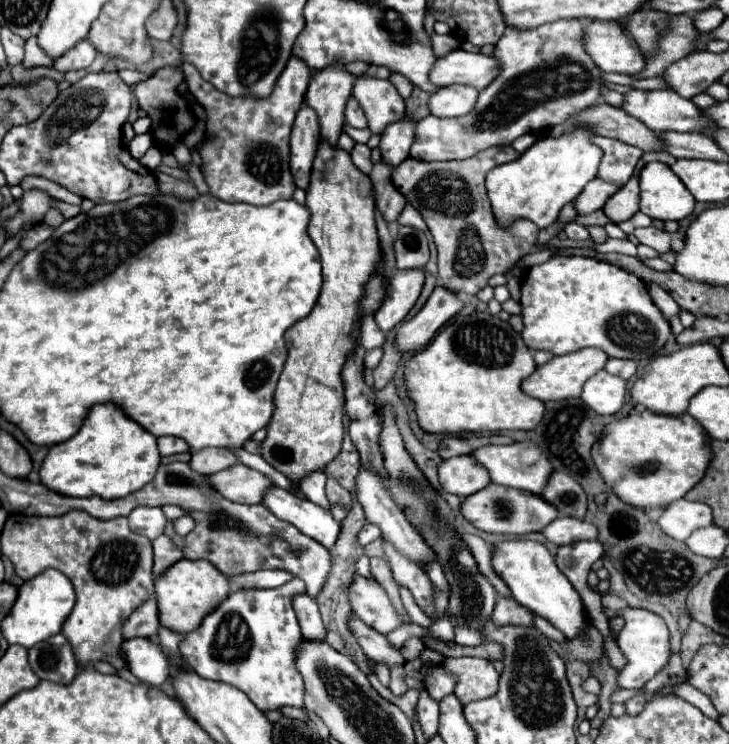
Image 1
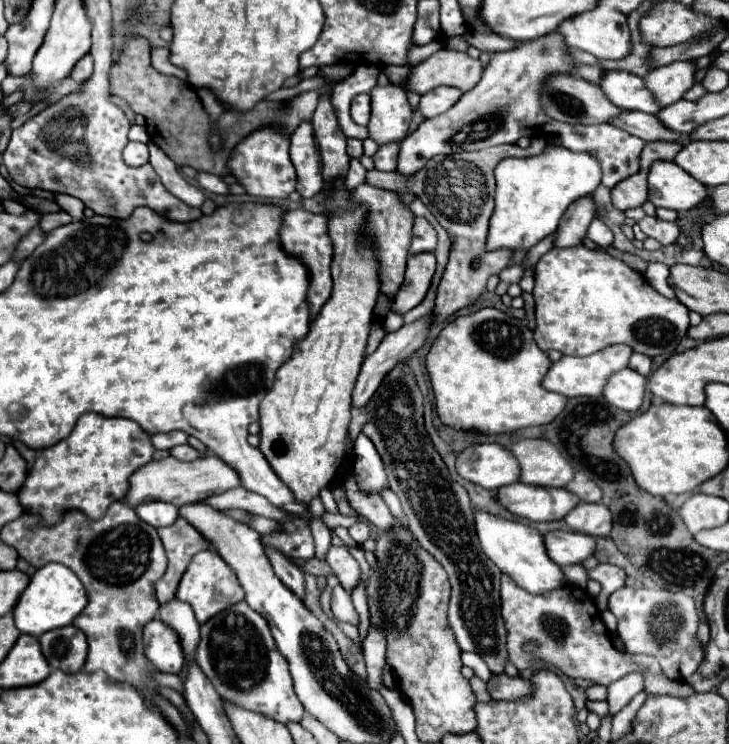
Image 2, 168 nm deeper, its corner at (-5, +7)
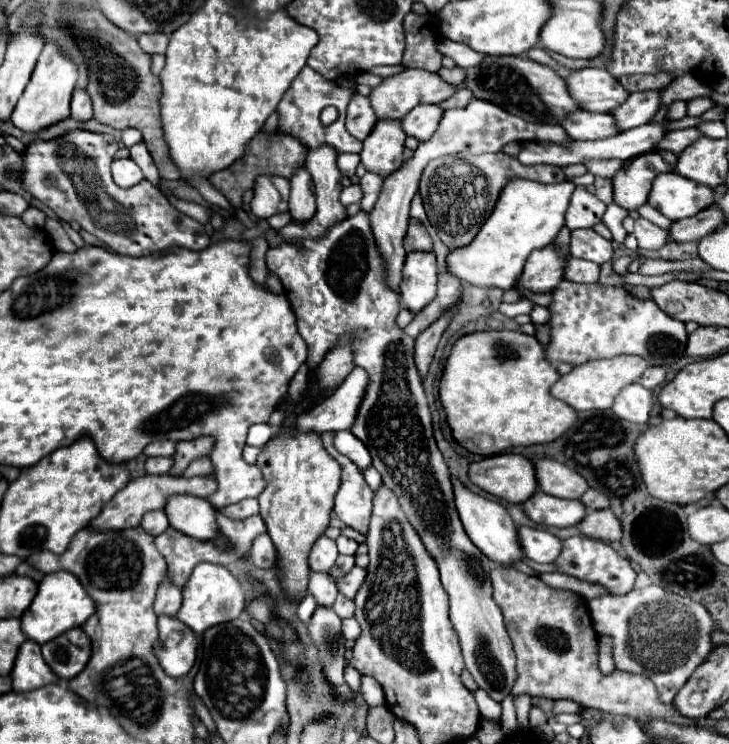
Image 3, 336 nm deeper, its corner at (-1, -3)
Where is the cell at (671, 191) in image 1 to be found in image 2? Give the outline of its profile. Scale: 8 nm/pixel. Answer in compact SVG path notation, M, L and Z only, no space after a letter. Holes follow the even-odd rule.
M656 161L648 173L648 199L656 207L686 211L706 197L706 187L694 181L674 161Z

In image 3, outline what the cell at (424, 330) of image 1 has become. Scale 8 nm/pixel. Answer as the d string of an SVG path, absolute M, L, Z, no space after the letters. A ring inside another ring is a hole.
M356 367L344 383L326 397L322 403L314 405L310 411L298 417L298 431L346 431L352 427L360 401L364 397L368 375L364 369Z

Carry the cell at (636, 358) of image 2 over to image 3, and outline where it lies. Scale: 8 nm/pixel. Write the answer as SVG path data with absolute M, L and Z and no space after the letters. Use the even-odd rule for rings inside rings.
M648 367L638 383L644 385L646 389L656 389L658 385L664 383L664 379L666 379L666 367Z

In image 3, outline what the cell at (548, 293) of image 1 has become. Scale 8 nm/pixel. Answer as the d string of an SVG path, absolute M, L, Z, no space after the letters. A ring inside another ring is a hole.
M560 281L560 285L554 289L554 301L548 307L552 311L550 327L552 327L552 341L546 347L546 357L552 363L572 363L580 365L592 359L608 359L614 355L640 355L648 361L648 365L672 365L684 355L688 333L684 329L682 321L676 321L668 317L664 311L660 311L654 301L640 301L632 297L622 287L604 287L604 285L578 285L570 281Z

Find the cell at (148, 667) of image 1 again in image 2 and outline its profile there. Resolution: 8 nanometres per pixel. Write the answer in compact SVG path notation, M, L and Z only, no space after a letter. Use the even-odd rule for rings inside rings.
M160 619L146 623L142 631L144 651L148 661L162 673L180 673L184 665L184 655L178 645L176 633L164 625Z

